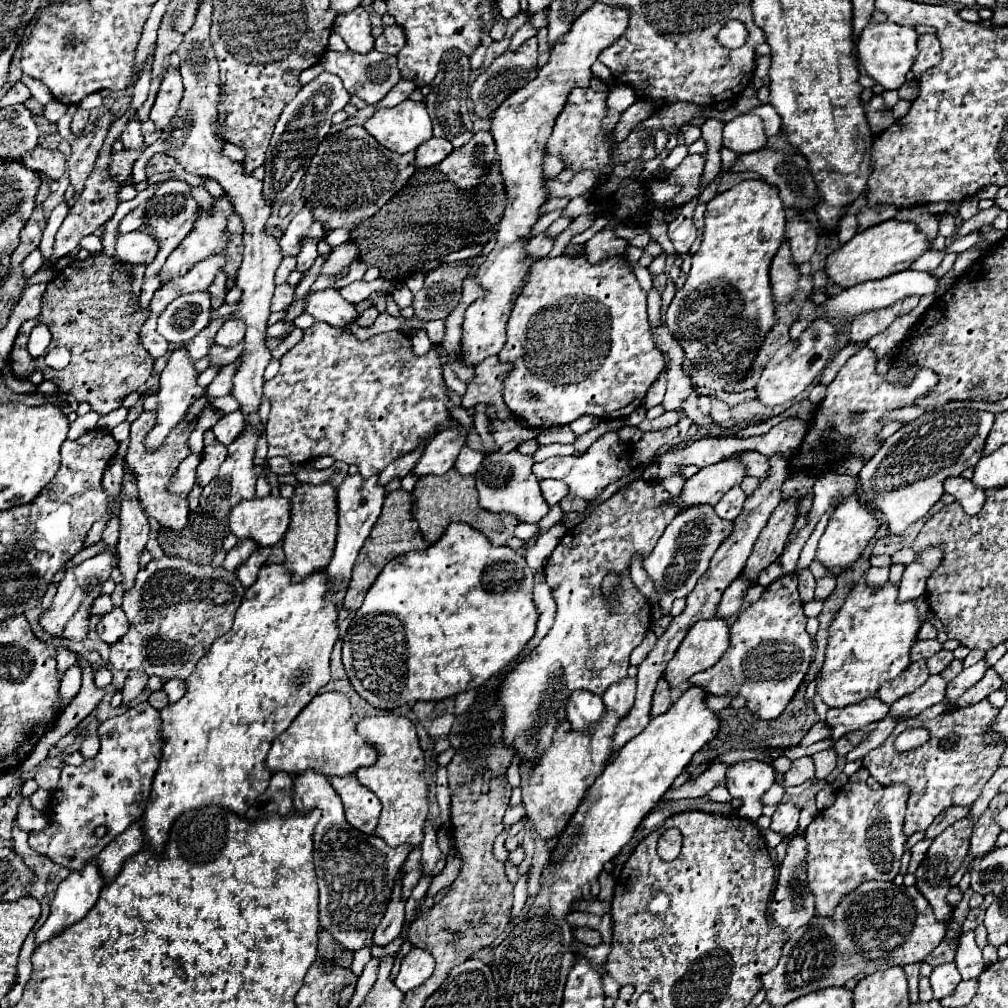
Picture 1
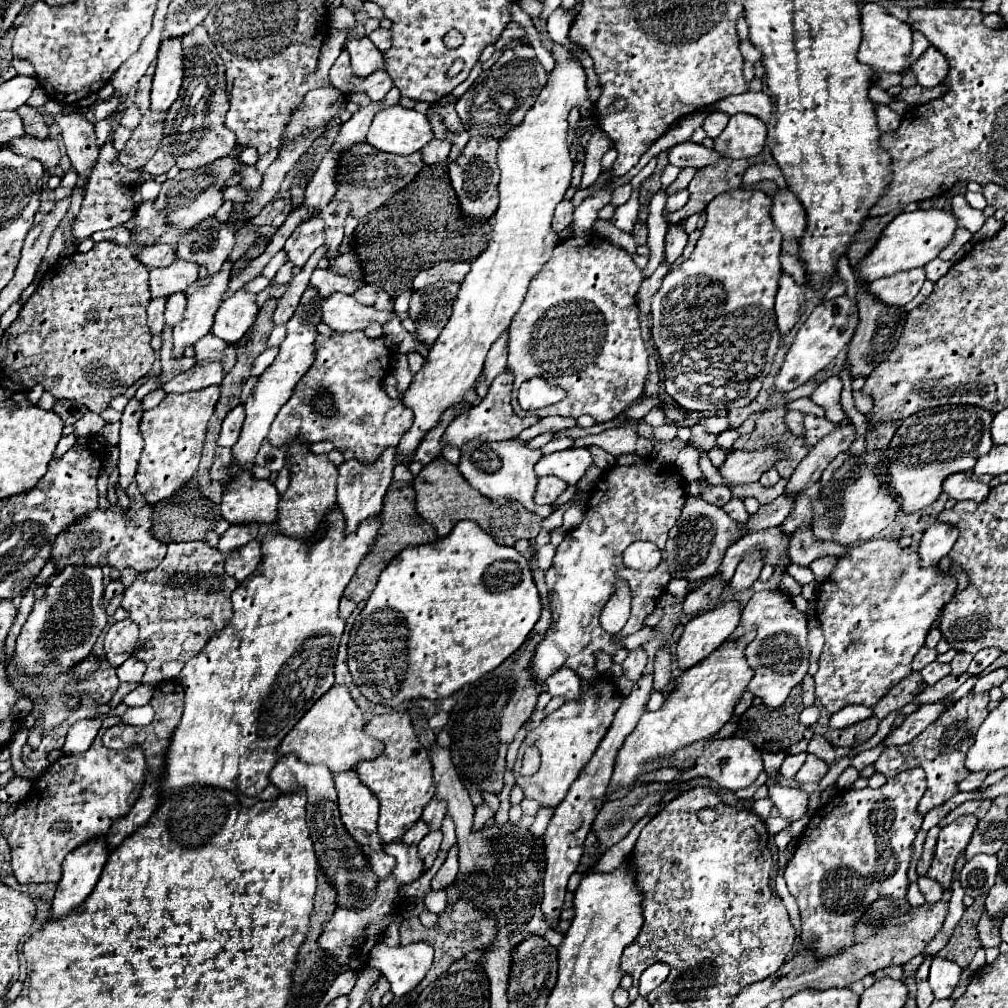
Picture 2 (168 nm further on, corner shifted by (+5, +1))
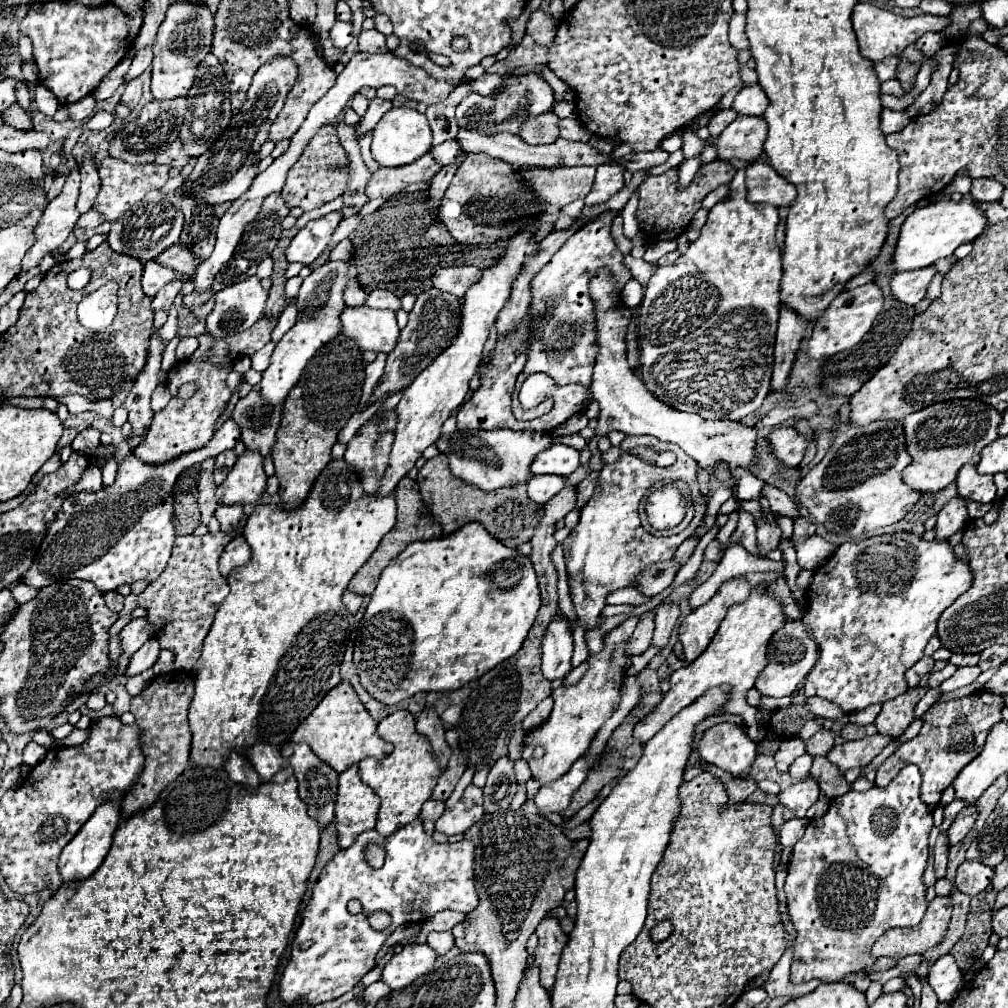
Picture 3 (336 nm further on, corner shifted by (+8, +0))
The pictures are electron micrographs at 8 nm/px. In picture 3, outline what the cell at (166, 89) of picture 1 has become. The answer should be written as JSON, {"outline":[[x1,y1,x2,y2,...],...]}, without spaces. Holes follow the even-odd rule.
{"outline":[[172,2,162,26,154,40,152,60,152,94,156,100,176,98,186,94,194,80,196,68,206,58,212,46,214,34,214,12,208,6,194,6,190,2]]}

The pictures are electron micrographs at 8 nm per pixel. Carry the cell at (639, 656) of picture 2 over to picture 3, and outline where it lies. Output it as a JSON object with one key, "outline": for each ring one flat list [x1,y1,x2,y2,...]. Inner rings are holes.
{"outline":[[646,612,640,616,640,622,628,642,628,652,630,654,642,654,644,650,648,650,650,642,652,642,652,632,654,632,654,612]]}

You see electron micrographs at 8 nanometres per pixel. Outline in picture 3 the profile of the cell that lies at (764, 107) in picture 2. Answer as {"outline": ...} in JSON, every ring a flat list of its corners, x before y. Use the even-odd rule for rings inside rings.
{"outline":[[750,84,750,86,744,86,738,96,734,98,734,104,732,104,732,110,736,110,740,116,742,114,748,114,748,116,762,116,764,110,768,106,768,98,766,94,760,90,758,84]]}

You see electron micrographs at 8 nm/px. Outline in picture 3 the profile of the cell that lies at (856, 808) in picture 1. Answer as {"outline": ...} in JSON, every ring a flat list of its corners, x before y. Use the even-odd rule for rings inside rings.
{"outline":[[914,764,904,766,886,786,872,786,868,792,850,790,830,802,822,818,814,818,806,826,804,838,794,846,788,864,784,892,788,898,788,914,796,928,796,946,792,952,790,982,800,984,812,978,822,982,838,982,850,974,862,972,878,960,870,954,874,942,890,928,918,926,928,908,922,874,928,864,928,834,934,826,932,810,920,800,920,770]]}

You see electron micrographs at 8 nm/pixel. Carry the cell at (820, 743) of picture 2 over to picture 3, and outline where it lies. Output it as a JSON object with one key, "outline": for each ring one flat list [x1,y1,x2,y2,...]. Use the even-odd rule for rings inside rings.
{"outline":[[822,728,810,740,806,740,806,752,812,756,826,756,834,746,834,732]]}

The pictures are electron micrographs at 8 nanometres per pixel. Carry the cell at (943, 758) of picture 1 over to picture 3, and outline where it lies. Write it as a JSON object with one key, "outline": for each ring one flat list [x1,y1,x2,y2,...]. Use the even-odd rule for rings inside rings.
{"outline":[[980,690,972,696,948,700,948,702,936,702,920,718,922,728,920,728,918,736,912,738,910,742,902,744,888,760,884,760,876,768,874,784,884,788,890,784,890,778,894,778,906,764,916,764,922,774,920,798,922,798,922,802,926,802,928,806,934,808,940,802,942,792,954,782,954,778,960,774,960,770,982,752,984,742,990,734,990,728,994,728,998,724,998,720,1002,720,1002,716,1000,716,1002,708,1004,708,1004,698,996,696,992,692,986,692,986,690]]}

